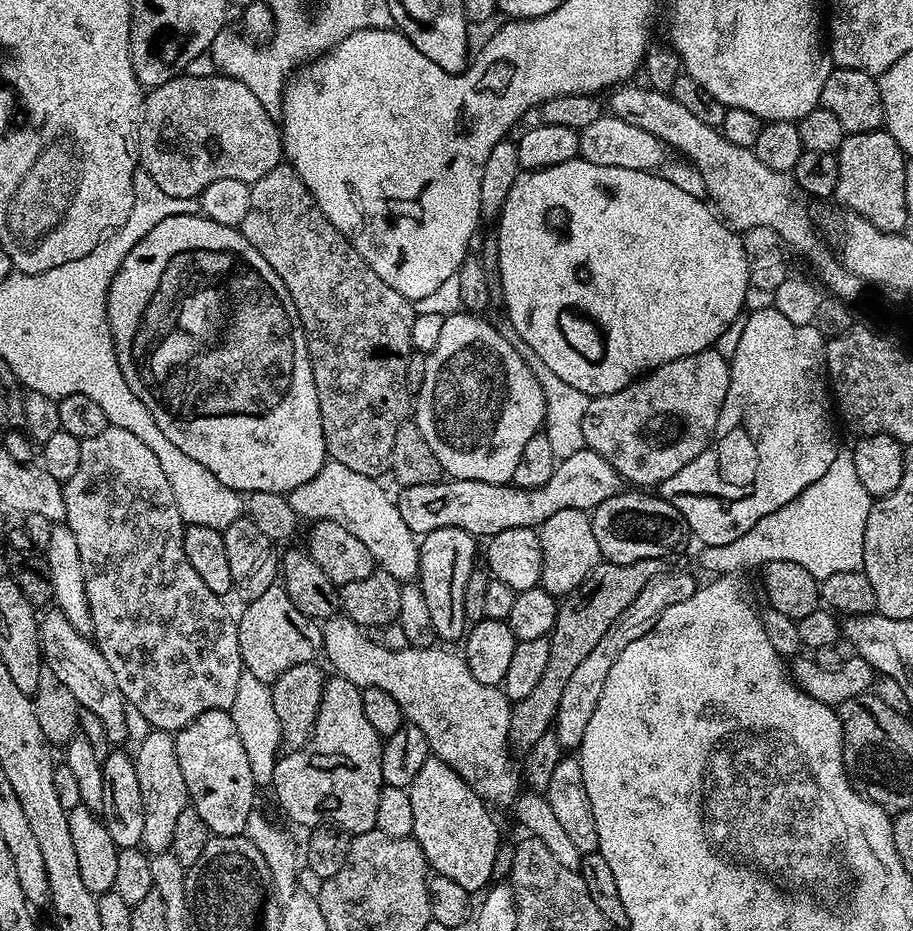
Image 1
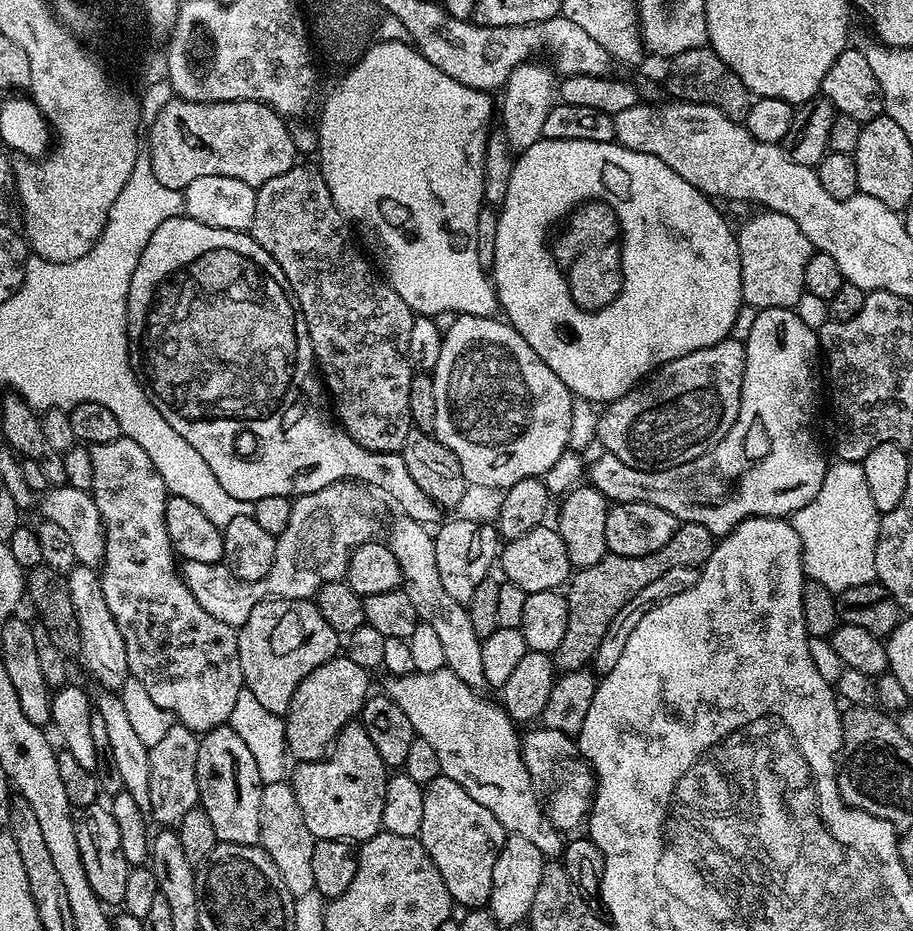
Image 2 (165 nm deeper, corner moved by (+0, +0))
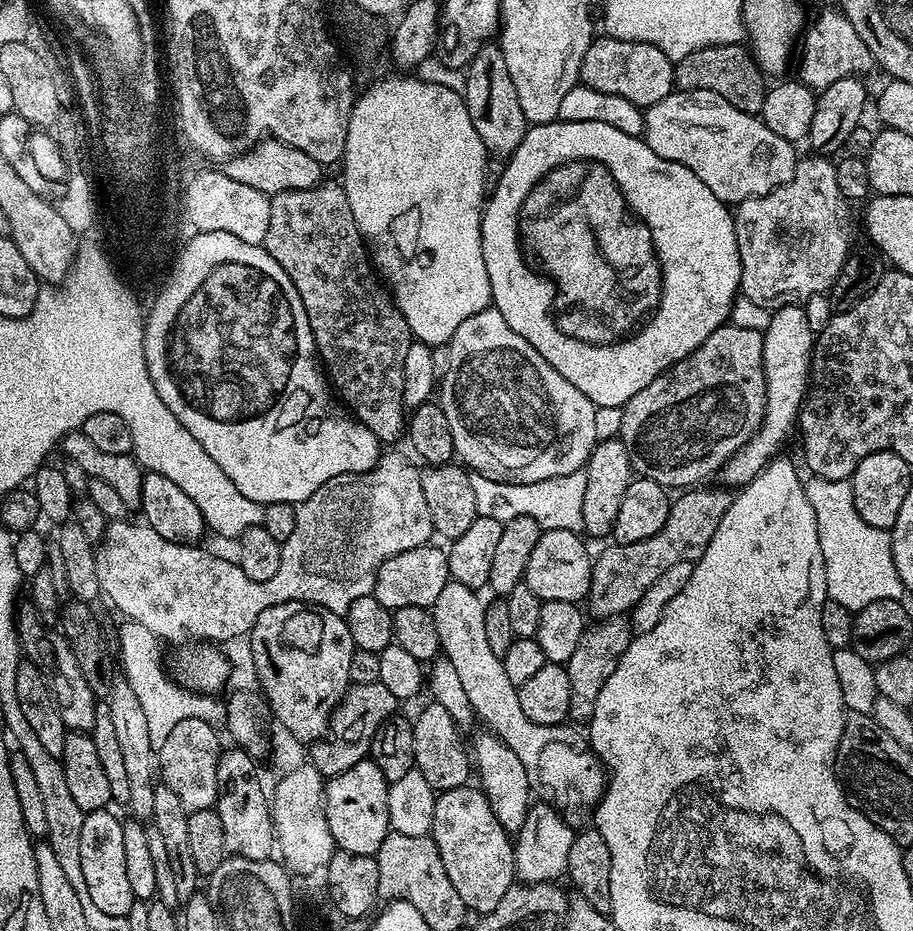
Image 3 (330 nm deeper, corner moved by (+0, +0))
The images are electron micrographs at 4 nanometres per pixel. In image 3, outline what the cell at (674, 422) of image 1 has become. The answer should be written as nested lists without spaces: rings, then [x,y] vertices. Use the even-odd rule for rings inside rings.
[[[725,322],[721,328],[714,330],[714,334],[710,334],[710,338],[706,338],[706,342],[702,342],[702,346],[698,346],[698,350],[694,350],[689,356],[682,358],[673,368],[669,368],[663,376],[654,378],[654,382],[650,382],[650,386],[646,386],[646,390],[638,390],[638,394],[634,394],[634,398],[630,398],[624,403],[624,407],[619,413],[619,416],[621,416],[618,439],[623,442],[630,454],[633,473],[637,477],[663,484],[669,490],[687,490],[699,485],[701,482],[707,481],[704,480],[707,476],[712,476],[715,472],[717,475],[728,459],[758,431],[764,418],[764,411],[767,408],[767,378],[764,372],[763,350],[763,332],[746,330],[745,327]]]

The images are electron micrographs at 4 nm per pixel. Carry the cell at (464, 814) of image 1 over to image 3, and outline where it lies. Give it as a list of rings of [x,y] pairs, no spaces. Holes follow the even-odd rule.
[[[463,784],[454,790],[439,793],[434,802],[434,822],[430,835],[438,846],[438,854],[442,854],[442,866],[446,866],[446,875],[450,877],[454,890],[458,890],[458,898],[462,898],[465,909],[469,913],[476,912],[475,914],[492,912],[516,880],[516,863],[510,834],[502,826],[502,822],[498,822],[483,791],[479,787]]]

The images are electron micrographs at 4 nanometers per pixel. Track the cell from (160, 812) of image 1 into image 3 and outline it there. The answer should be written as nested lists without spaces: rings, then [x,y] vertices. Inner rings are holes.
[[[186,718],[186,722],[178,722],[174,730],[166,737],[166,743],[158,750],[158,776],[162,783],[170,790],[174,790],[174,795],[182,801],[182,806],[186,811],[206,810],[216,803],[218,794],[218,762],[222,745],[218,737],[217,729],[211,728],[202,718]]]

